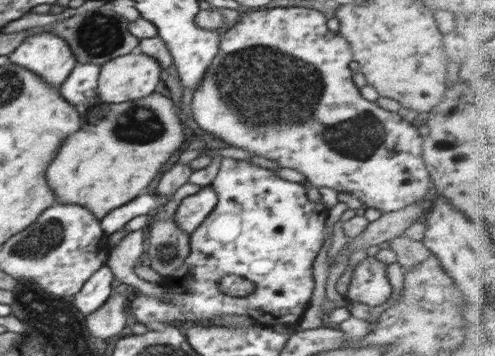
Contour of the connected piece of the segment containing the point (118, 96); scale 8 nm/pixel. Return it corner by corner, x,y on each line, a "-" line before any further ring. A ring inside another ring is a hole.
136,51
114,58
101,65
97,95
109,103
152,95
162,71
158,60

